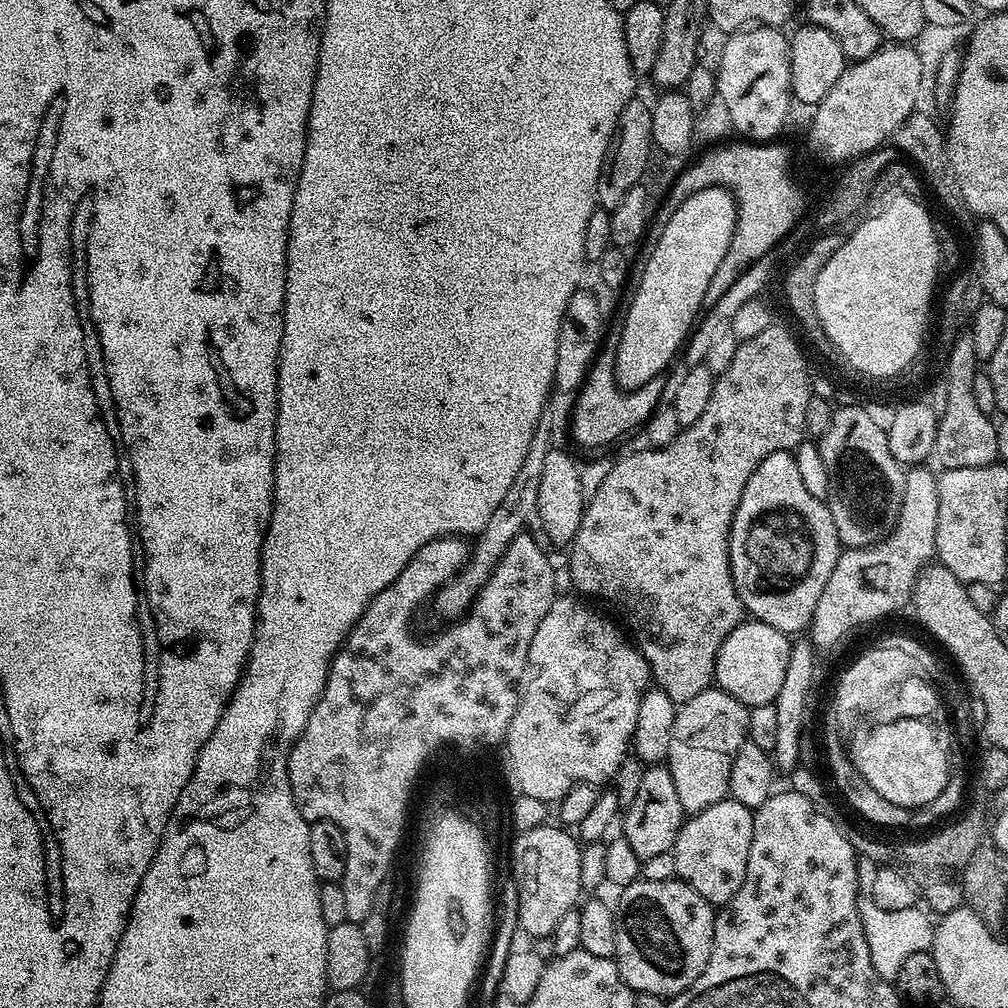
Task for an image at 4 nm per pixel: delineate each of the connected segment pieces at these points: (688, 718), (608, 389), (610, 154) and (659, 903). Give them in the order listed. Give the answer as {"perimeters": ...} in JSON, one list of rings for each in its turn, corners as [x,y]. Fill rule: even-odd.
{"perimeters":[[[[710,686],[702,694],[690,698],[676,709],[673,722],[673,733],[670,734],[670,746],[666,759],[666,767],[674,778],[674,787],[678,790],[678,802],[682,802],[685,813],[701,812],[706,806],[714,806],[714,802],[728,796],[730,782],[730,766],[734,762],[734,754],[748,740],[749,709],[738,698],[726,694],[719,686]]],[[[616,322],[607,329],[604,343],[596,354],[596,360],[588,372],[588,377],[580,385],[576,404],[572,408],[570,440],[580,448],[604,448],[627,432],[643,429],[652,416],[652,408],[632,408],[636,404],[635,395],[629,394],[618,383],[618,342],[622,338],[622,323]]],[[[633,98],[618,114],[618,122],[614,126],[614,134],[610,138],[610,146],[604,151],[602,158],[602,170],[598,174],[598,186],[596,187],[596,203],[611,214],[618,202],[628,191],[634,190],[636,184],[645,178],[644,171],[648,168],[648,159],[654,156],[652,131],[650,130],[650,118],[652,109],[647,103],[643,104],[640,98]]],[[[679,878],[666,882],[650,882],[638,879],[630,886],[626,886],[619,893],[620,901],[615,901],[616,914],[616,954],[615,962],[622,978],[632,987],[635,993],[658,994],[665,998],[677,996],[685,992],[706,970],[710,962],[710,954],[714,946],[714,926],[716,912],[713,905],[706,902]]]]}

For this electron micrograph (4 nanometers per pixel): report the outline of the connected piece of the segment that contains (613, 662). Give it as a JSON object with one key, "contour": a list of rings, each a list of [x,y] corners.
{"contour":[[[563,596],[553,600],[546,618],[542,618],[538,630],[534,630],[520,705],[506,737],[517,789],[545,802],[559,802],[576,784],[604,786],[607,780],[609,783],[615,777],[629,755],[638,706],[650,688],[648,663],[635,643],[623,631],[620,633],[602,613],[595,612],[588,605],[591,603]]]}

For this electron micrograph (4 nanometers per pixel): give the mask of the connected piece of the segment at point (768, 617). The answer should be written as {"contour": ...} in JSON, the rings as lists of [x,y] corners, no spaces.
{"contour":[[[791,451],[770,454],[770,458],[765,458],[762,466],[750,474],[750,482],[746,482],[746,490],[742,490],[738,510],[734,510],[728,535],[730,574],[738,598],[744,603],[745,613],[751,619],[774,626],[774,630],[785,634],[800,632],[803,628],[805,631],[812,623],[814,606],[818,606],[818,598],[822,598],[822,590],[826,590],[826,582],[830,582],[830,574],[834,574],[841,551],[832,511],[825,501],[814,498],[814,494],[806,490],[798,474],[795,455]]]}

